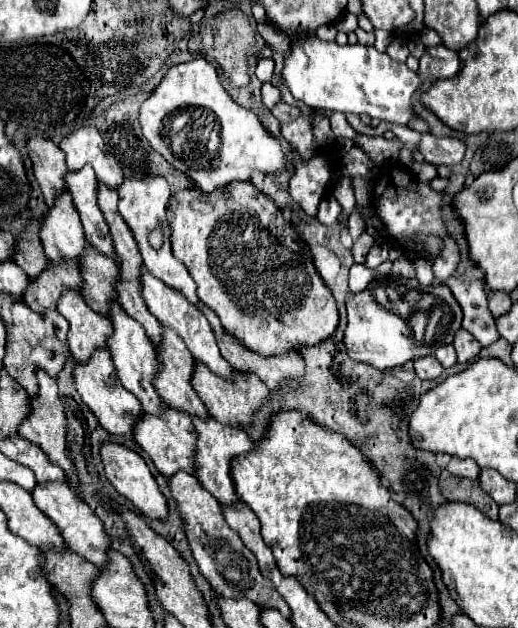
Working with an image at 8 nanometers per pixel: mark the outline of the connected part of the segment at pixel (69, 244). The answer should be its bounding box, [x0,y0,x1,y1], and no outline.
[40,191,88,261]

